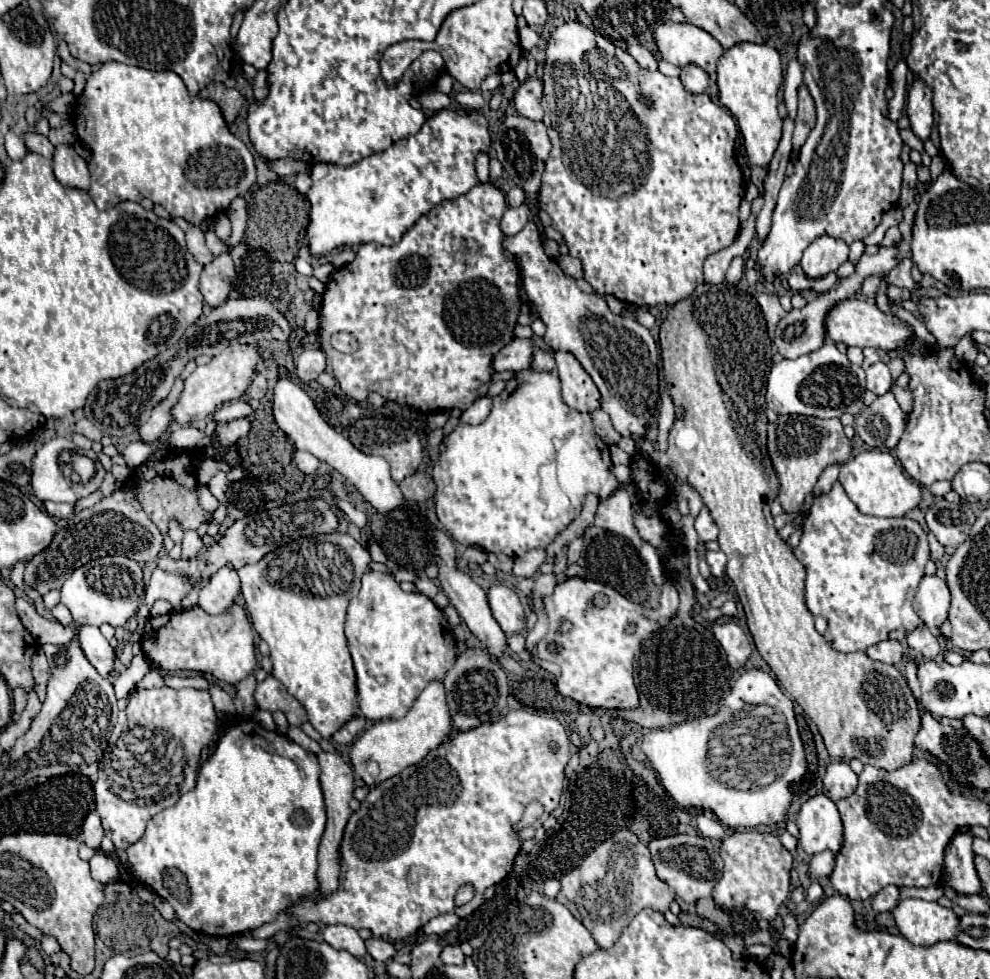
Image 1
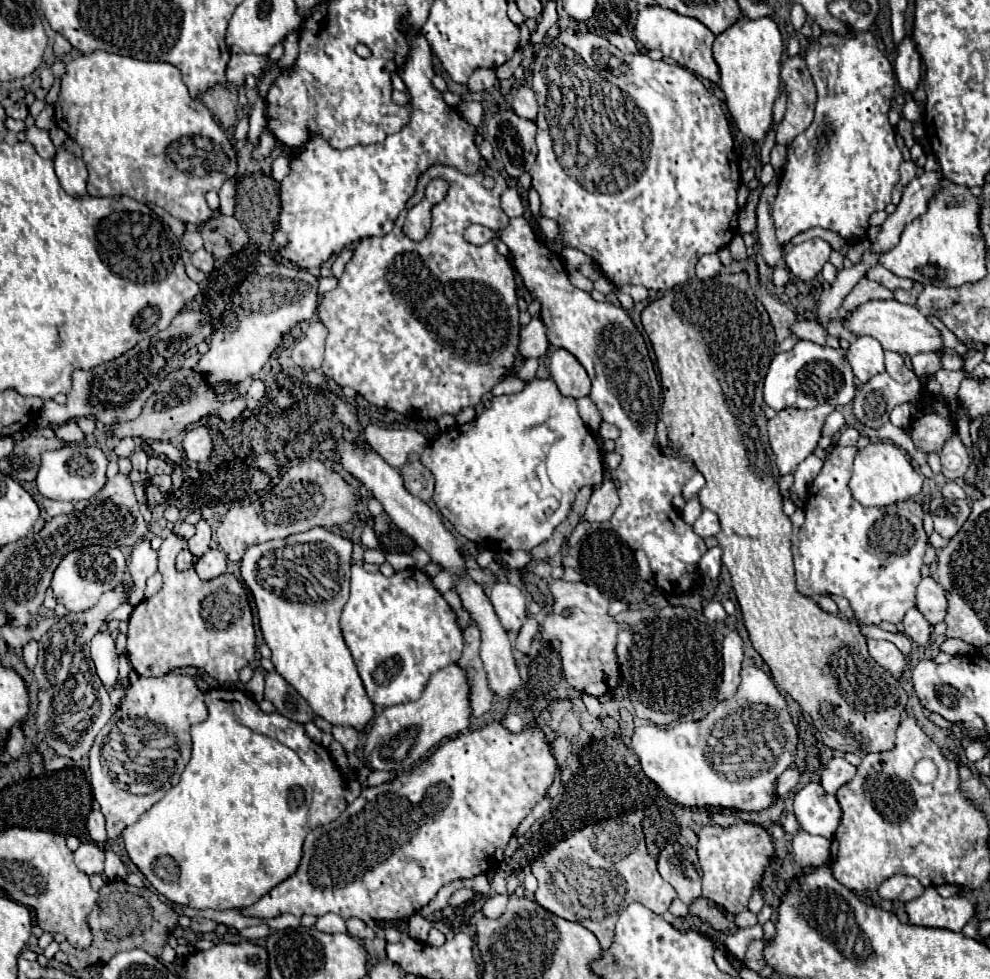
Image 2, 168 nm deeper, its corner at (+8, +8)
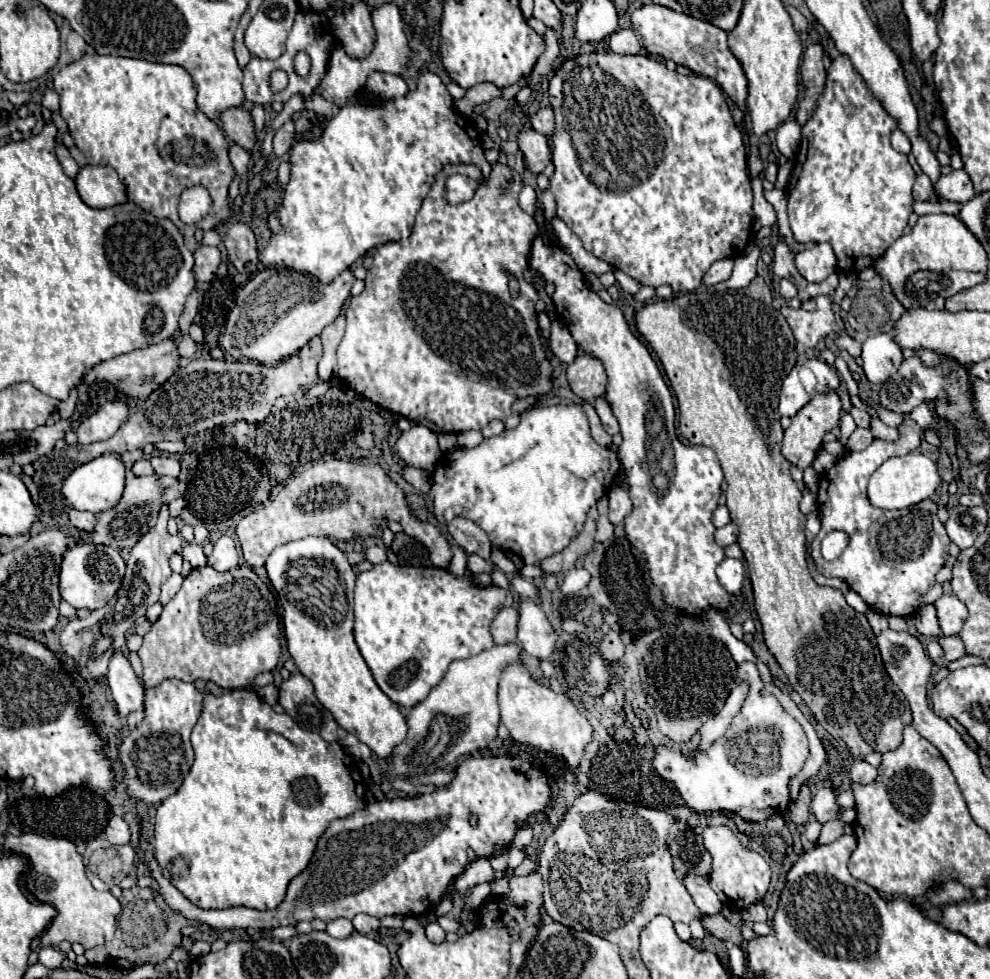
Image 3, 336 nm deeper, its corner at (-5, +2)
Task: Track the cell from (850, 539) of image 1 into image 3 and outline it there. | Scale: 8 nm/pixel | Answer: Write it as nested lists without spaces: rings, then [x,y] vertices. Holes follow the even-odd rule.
[[[906,419],[900,425],[900,431],[902,437],[896,443],[876,439],[868,449],[844,455],[830,471],[822,475],[818,493],[822,529],[812,541],[812,557],[824,577],[844,579],[868,607],[878,609],[878,613],[886,617],[896,615],[908,619],[916,615],[916,611],[922,607],[922,597],[930,591],[932,583],[936,583],[934,575],[946,563],[950,539],[936,515],[936,503],[932,499],[920,501],[910,509],[884,511],[872,507],[866,497],[870,475],[888,457],[906,455],[920,445],[922,431],[914,421]],[[832,529],[846,531],[850,535],[850,545],[838,559],[826,561],[820,555],[820,541]]]

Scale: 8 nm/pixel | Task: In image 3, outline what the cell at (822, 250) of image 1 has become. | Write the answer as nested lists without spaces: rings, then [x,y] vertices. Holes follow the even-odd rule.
[[[814,243],[794,255],[796,269],[808,283],[820,283],[828,275],[836,273],[836,261],[838,259],[828,243]]]

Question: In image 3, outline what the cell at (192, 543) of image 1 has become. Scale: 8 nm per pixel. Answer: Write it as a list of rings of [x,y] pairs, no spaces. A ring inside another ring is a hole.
[[[210,565],[192,569],[180,591],[164,605],[138,651],[146,687],[164,679],[208,679],[224,689],[252,687],[254,677],[272,671],[280,659],[280,617],[272,591],[250,567],[216,573]]]

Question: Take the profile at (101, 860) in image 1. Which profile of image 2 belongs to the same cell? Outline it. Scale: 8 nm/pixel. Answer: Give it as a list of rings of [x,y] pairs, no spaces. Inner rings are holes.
[[[81,843],[79,849],[73,853],[75,865],[85,875],[101,875],[105,863],[105,849],[97,843]]]

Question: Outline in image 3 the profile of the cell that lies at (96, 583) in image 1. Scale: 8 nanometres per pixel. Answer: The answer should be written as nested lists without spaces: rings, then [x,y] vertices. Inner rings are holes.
[[[80,543],[68,547],[60,571],[60,595],[76,609],[88,609],[88,611],[102,609],[104,605],[108,605],[108,601],[116,595],[118,587],[122,585],[124,571],[126,571],[126,563],[120,551],[112,547],[92,545],[92,543]]]

